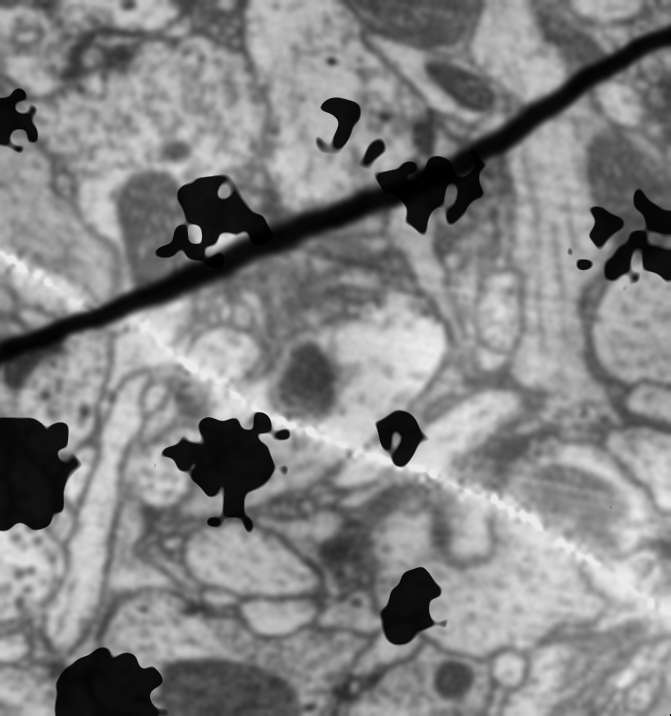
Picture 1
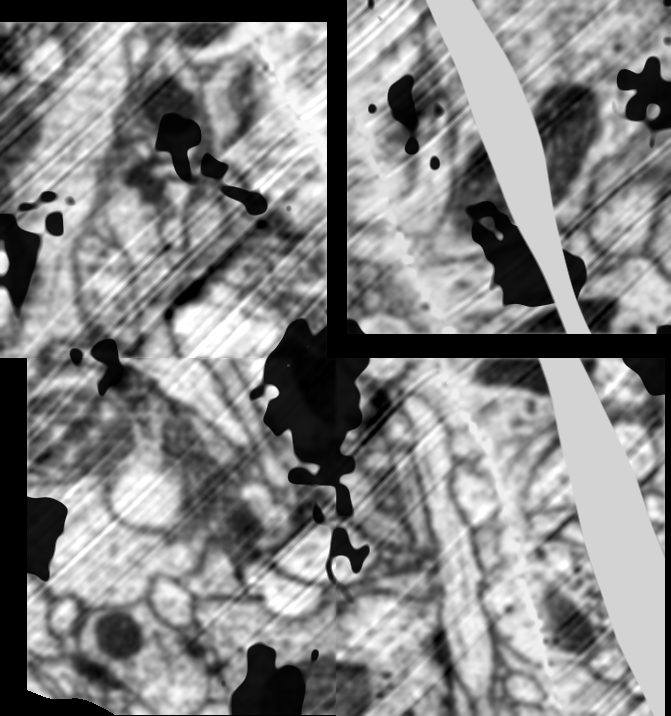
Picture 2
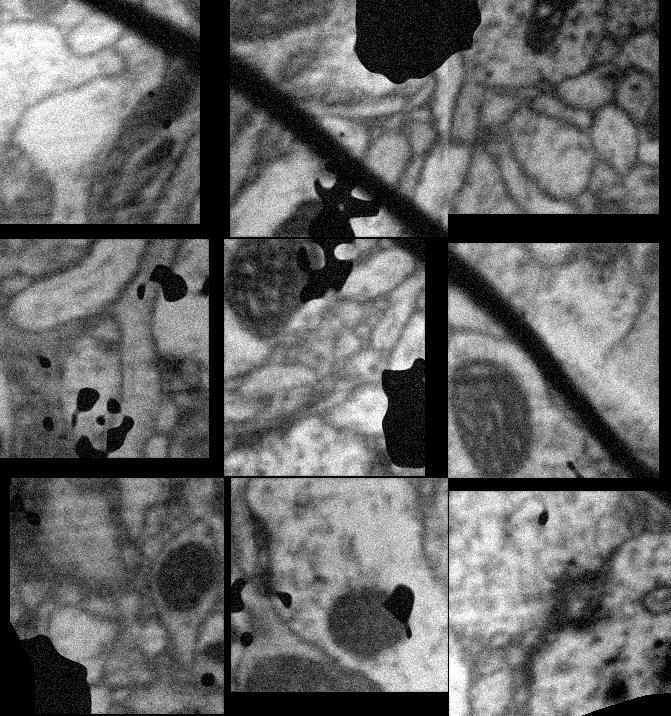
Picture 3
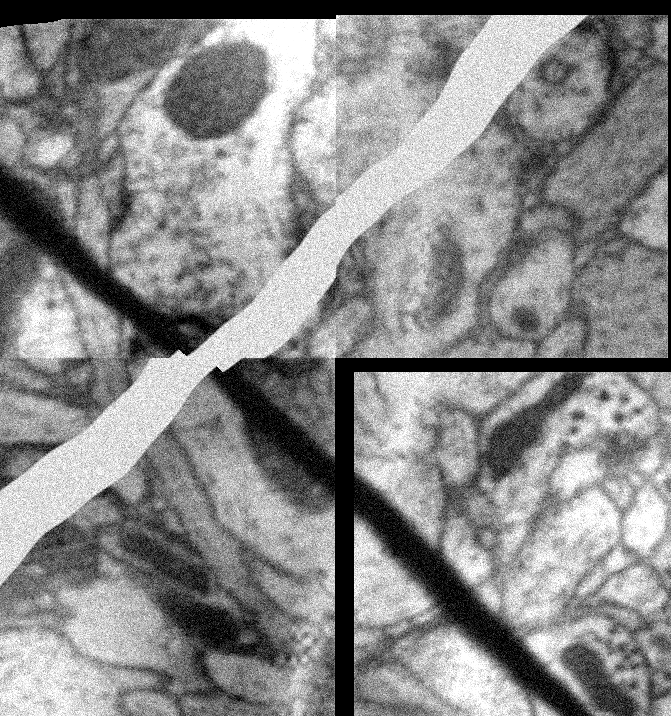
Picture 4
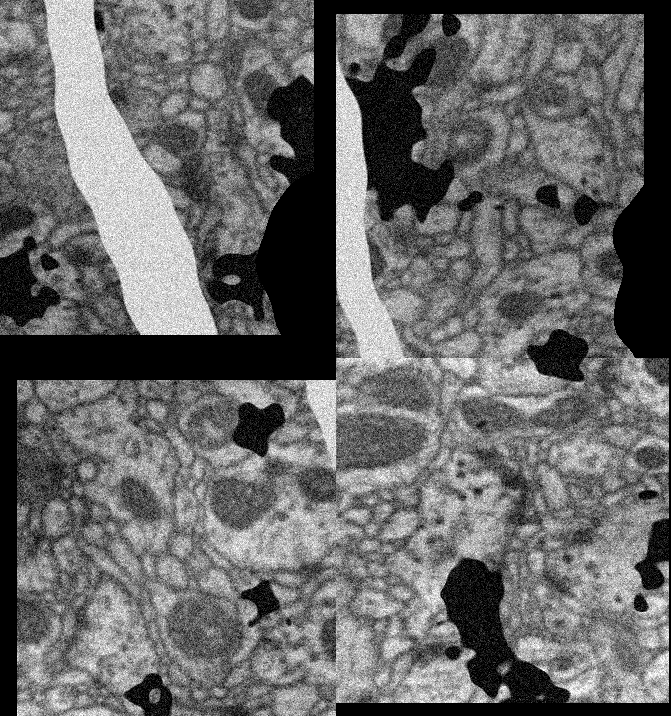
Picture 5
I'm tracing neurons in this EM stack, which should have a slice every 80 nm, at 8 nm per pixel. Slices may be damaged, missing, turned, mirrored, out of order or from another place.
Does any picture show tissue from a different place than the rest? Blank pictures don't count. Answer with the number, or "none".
5

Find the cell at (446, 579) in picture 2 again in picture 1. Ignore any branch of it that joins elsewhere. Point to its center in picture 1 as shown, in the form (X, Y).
(65, 620)

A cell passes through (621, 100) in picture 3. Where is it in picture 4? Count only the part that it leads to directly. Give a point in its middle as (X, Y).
(669, 560)

